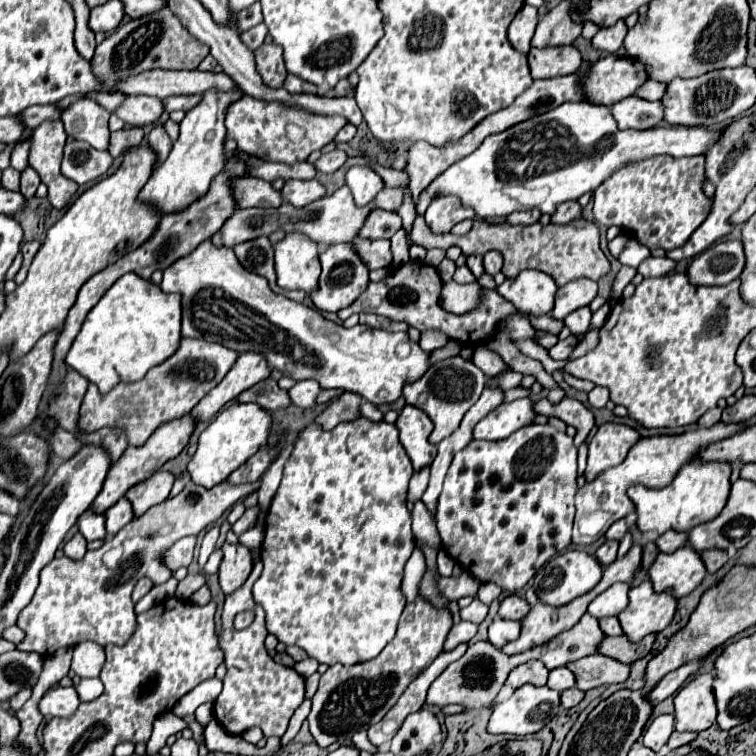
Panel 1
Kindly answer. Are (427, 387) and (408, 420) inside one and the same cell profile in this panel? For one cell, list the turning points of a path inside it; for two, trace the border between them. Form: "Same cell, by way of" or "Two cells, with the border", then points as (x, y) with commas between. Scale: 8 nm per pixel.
Two cells, with the border (407, 405), (415, 406), (416, 408), (423, 410), (428, 415), (428, 418), (432, 420), (433, 430), (430, 434), (429, 441), (432, 444), (437, 445)

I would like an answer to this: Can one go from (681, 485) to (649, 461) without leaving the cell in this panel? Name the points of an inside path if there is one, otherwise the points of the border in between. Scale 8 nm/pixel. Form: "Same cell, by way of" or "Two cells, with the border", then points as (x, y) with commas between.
Two cells, with the border (652, 488), (658, 489), (668, 486), (674, 479), (674, 476), (677, 476), (677, 473), (686, 464)

